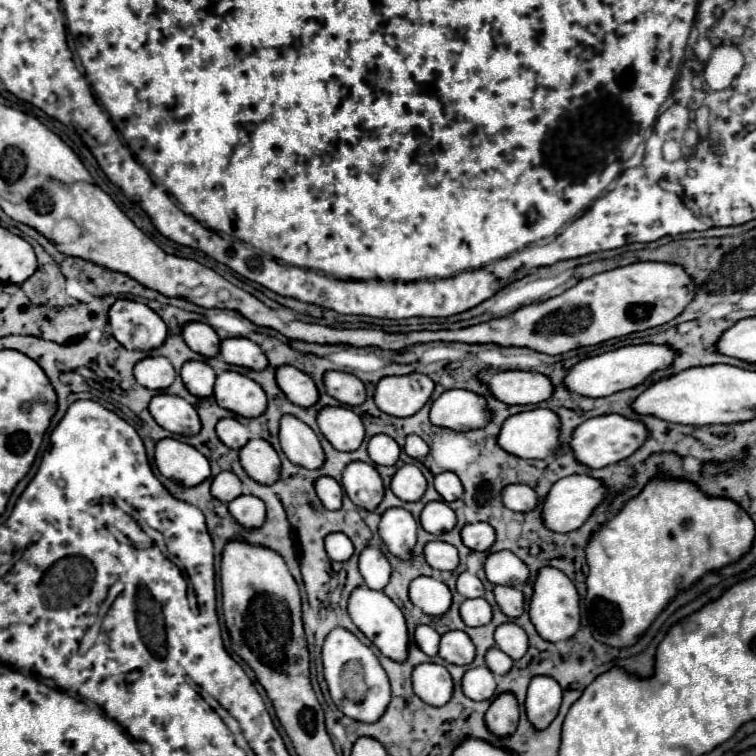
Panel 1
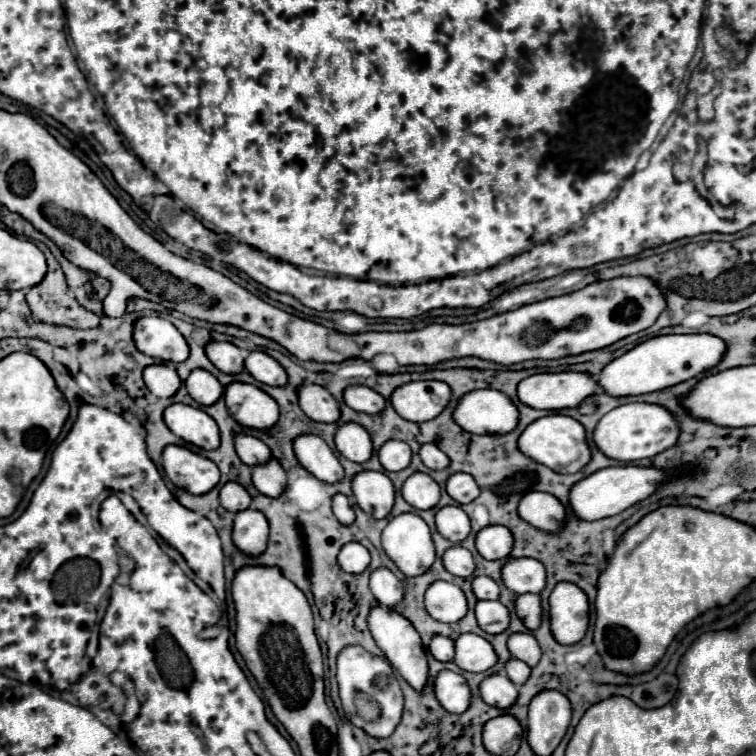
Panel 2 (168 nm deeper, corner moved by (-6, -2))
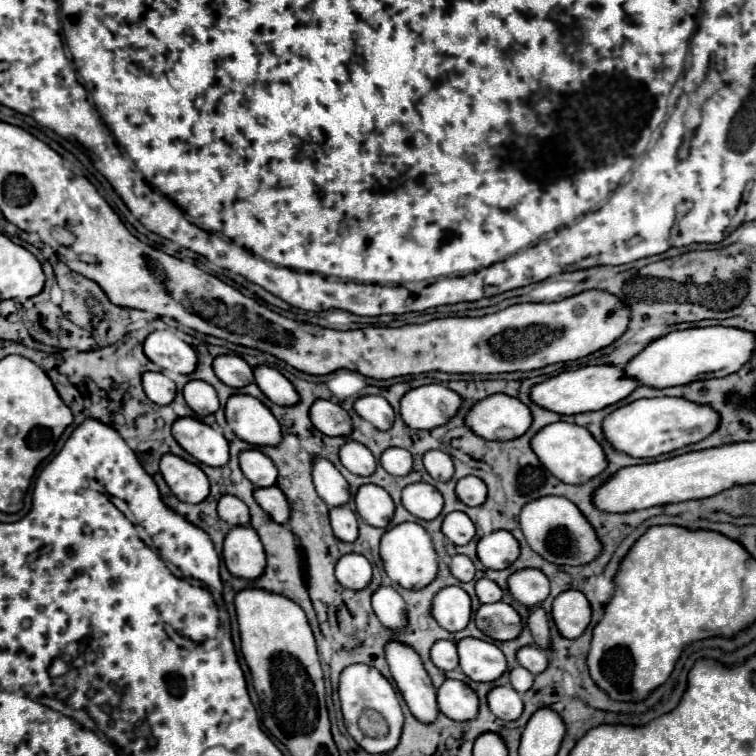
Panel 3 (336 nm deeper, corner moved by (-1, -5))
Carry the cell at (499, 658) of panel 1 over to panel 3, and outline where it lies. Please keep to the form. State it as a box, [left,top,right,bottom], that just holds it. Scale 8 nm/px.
[509,666,535,692]

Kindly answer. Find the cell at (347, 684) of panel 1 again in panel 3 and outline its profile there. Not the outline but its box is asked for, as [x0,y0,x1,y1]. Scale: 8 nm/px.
[339,664,403,754]

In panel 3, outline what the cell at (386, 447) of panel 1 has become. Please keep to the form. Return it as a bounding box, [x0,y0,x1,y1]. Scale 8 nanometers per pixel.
[381,448,413,476]

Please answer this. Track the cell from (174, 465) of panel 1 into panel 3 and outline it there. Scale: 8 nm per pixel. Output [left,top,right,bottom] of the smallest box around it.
[161,454,209,504]

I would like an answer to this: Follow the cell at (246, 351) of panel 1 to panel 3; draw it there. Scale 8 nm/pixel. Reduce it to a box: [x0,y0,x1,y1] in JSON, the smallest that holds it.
[255,368,299,406]

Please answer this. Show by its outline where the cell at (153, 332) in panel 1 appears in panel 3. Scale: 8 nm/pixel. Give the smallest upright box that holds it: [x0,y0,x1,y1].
[143,330,197,374]

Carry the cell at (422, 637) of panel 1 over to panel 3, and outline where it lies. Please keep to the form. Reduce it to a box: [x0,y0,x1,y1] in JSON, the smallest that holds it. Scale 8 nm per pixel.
[431,640,459,670]

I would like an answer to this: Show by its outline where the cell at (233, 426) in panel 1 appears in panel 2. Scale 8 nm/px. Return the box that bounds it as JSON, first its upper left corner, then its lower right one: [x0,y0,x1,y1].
[234,433,272,467]

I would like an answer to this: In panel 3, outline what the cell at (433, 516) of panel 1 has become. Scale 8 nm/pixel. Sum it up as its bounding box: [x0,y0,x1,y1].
[443,512,475,544]

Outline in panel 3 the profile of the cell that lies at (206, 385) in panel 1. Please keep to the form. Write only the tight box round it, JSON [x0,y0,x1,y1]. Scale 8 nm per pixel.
[183,380,219,416]

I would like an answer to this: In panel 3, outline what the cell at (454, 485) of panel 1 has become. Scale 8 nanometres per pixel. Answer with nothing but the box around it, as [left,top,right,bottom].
[457,476,487,506]

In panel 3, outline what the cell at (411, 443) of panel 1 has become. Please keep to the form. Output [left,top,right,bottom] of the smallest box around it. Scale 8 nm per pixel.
[423,450,453,482]

